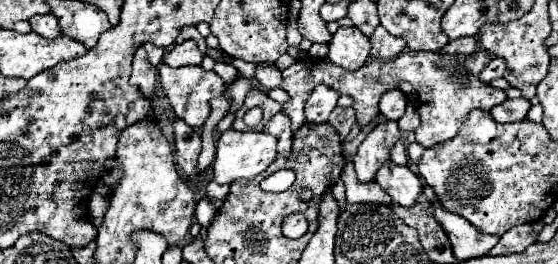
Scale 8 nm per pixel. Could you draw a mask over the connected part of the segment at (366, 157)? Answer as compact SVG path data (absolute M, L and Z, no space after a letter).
M380 119L378 125L368 133L368 137L360 143L358 153L354 155L354 167L358 181L374 181L376 171L390 161L392 145L402 137L398 123Z

